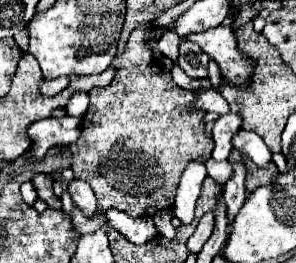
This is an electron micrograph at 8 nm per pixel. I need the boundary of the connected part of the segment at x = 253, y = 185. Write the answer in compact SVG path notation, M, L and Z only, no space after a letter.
M245 158L245 166L247 166L247 180L245 180L247 192L257 190L259 186L271 186L275 182L275 178L279 176L279 170L273 162L269 162L265 168L259 168L249 158Z

